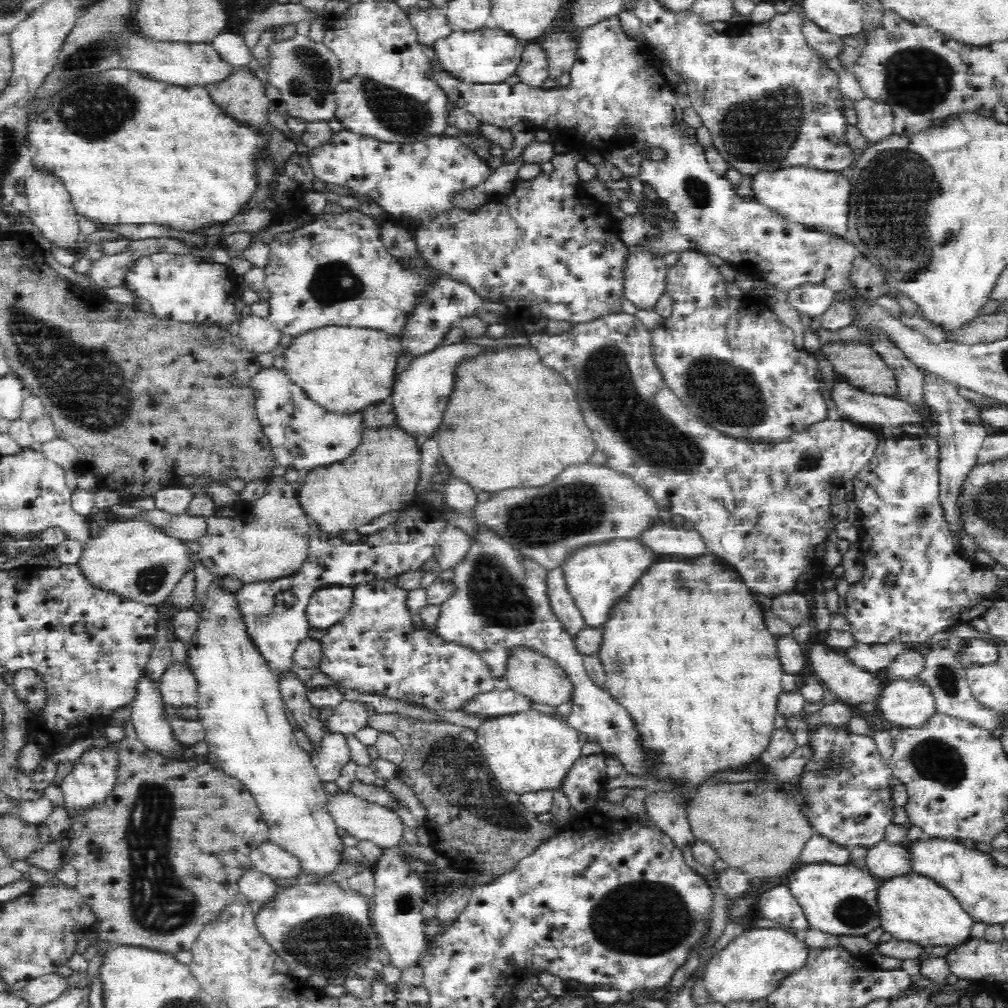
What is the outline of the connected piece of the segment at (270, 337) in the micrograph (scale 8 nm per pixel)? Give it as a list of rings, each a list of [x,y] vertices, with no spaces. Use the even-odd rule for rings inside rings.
[[[250,314],[239,319],[238,336],[244,347],[257,354],[272,352],[279,346],[281,332],[268,317]]]

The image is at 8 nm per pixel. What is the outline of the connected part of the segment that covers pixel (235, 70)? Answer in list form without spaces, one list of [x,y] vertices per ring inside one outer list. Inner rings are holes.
[[[247,65],[234,66],[224,80],[206,84],[205,87],[212,100],[216,100],[216,104],[220,104],[220,108],[230,116],[254,128],[269,126],[266,89]]]

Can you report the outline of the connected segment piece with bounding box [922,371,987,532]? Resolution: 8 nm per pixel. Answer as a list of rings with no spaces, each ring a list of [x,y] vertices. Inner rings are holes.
[[[923,372],[925,381],[923,384],[922,399],[924,404],[937,412],[937,422],[934,436],[938,444],[938,470],[939,470],[939,501],[944,508],[944,517],[949,523],[951,532],[960,530],[958,520],[958,505],[956,494],[960,490],[960,484],[964,482],[970,466],[977,462],[977,454],[986,438],[986,430],[981,422],[976,409],[968,405],[968,401],[957,393],[957,388],[939,379],[938,376]]]

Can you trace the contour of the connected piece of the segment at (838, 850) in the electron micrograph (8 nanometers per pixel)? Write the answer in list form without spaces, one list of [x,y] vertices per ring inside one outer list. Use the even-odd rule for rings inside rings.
[[[814,833],[804,845],[800,865],[810,863],[828,863],[836,866],[851,862],[851,849],[844,848],[832,841]]]

